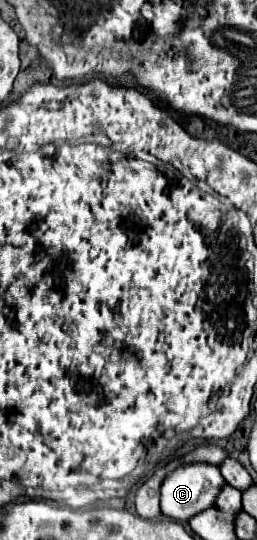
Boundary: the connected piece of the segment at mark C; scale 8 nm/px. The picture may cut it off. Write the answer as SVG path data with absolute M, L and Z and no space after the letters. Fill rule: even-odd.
M193 462L193 464L183 464L169 472L161 484L161 512L173 520L189 520L197 512L209 508L209 504L215 502L221 486L225 484L219 468L215 464L205 464L205 462Z

